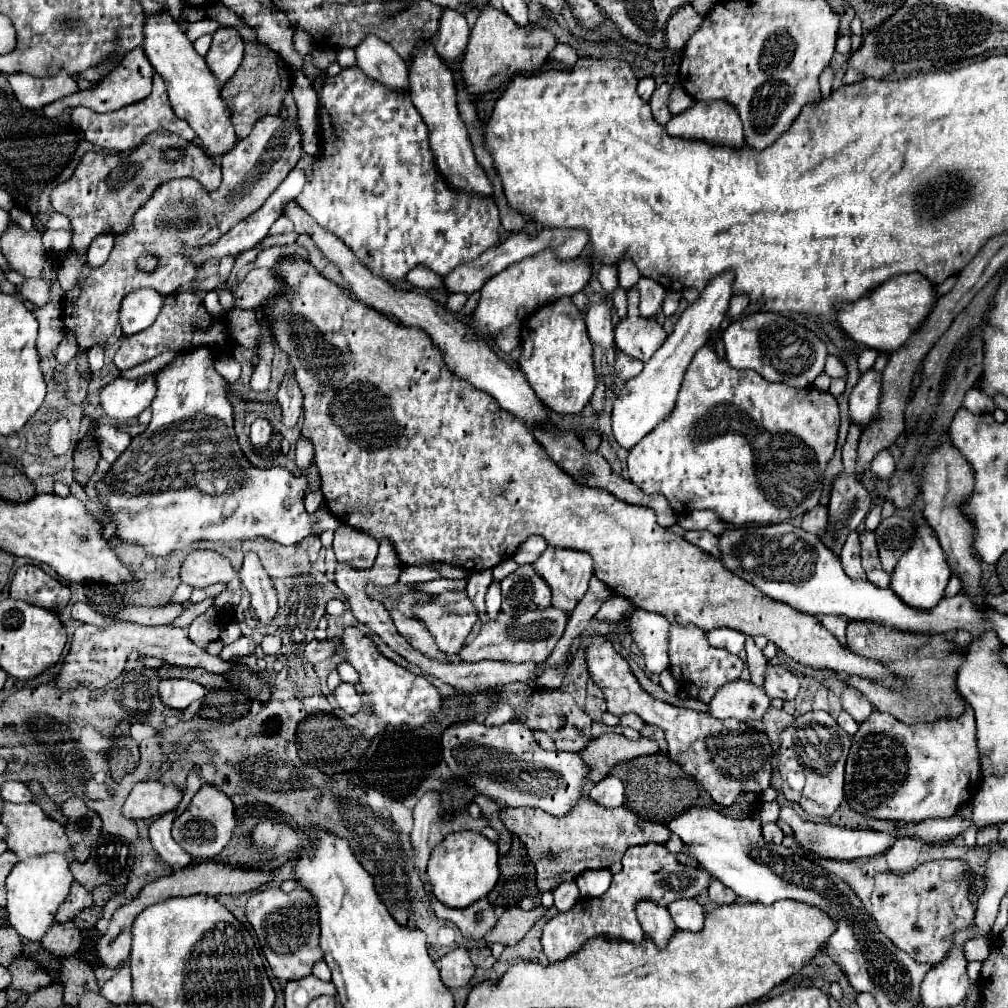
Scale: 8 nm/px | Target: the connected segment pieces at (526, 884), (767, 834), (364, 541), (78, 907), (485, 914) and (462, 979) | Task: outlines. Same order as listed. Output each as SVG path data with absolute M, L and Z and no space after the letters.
M513 836L513 846L507 856L499 860L501 876L487 900L493 906L517 906L525 896L537 896L535 888L535 866L527 862L523 844Z
M763 824L763 838L771 844L781 844L783 840L783 832L779 830L777 824Z
M341 524L335 532L333 552L341 564L347 564L355 570L369 570L374 565L379 543L367 534L353 530L347 524Z
M73 884L71 888L71 894L67 896L67 900L59 906L59 912L57 912L57 922L67 922L71 920L75 914L79 914L83 908L91 908L93 906L93 898L91 898L91 892L81 886L81 884Z
M485 898L463 910L443 906L441 902L433 902L431 908L437 918L453 922L465 938L483 938L497 922L493 914L493 906Z
M453 948L441 958L441 980L447 988L463 988L475 978L475 966L469 958L467 948Z

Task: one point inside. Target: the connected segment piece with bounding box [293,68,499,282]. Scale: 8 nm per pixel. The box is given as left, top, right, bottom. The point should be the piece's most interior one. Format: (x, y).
(375, 185)

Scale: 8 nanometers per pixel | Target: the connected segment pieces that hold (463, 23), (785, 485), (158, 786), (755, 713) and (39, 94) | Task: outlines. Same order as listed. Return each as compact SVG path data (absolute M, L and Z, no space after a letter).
M445 10L441 16L439 30L431 40L437 54L447 64L459 62L459 60L463 60L463 54L467 50L467 42L469 42L467 20L455 10Z
M705 344L691 360L691 364L685 370L681 390L677 396L677 404L673 412L663 420L651 434L647 434L637 446L629 450L627 466L629 466L629 480L637 484L645 494L663 494L671 508L675 512L693 512L693 510L713 510L719 514L719 518L727 524L745 524L745 522L757 522L759 525L777 524L789 518L803 516L807 510L819 504L821 490L823 490L823 474L827 468L827 462L831 460L835 446L837 446L837 432L839 432L839 404L829 392L819 392L817 388L791 388L787 384L779 382L767 382L763 376L759 376L753 370L735 370L729 366L725 358L719 358L715 348L711 344Z
M139 782L131 790L123 806L123 816L131 820L157 818L157 816L177 810L181 798L183 798L183 790L177 784Z
M737 680L725 684L709 704L709 714L713 718L737 718L741 722L761 720L769 710L769 696L763 688L751 682Z
M11 74L9 84L13 88L17 102L29 110L43 108L59 98L65 98L67 94L75 94L75 90L81 90L75 78L67 74L47 78L33 78L29 74Z

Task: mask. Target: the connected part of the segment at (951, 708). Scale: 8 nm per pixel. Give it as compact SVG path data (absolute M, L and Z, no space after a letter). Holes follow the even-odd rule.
M849 622L847 648L869 648L869 654L881 654L881 660L887 662L885 666L891 672L903 676L905 688L907 688L903 692L887 690L881 684L865 678L855 678L855 676L845 678L845 684L863 692L863 696L871 700L871 704L877 706L879 712L887 712L905 724L959 718L965 712L965 700L957 690L957 672L959 672L959 666L963 664L961 646L955 644L955 658L953 658L953 642L947 642L943 636L903 634L871 622ZM915 656L921 656L921 658L915 658ZM909 658L915 658L915 660L909 660ZM953 672L955 672L955 678L953 678Z

